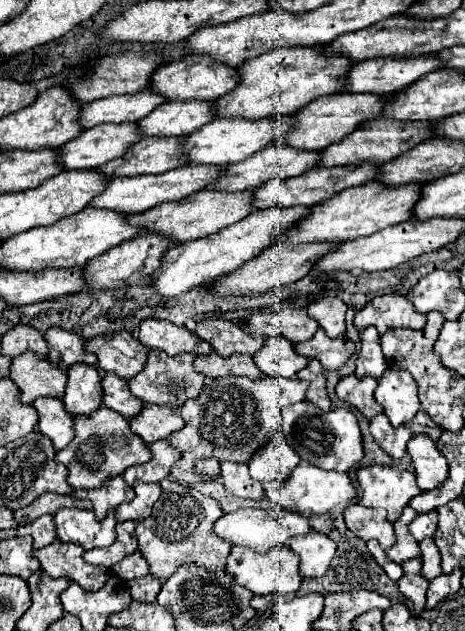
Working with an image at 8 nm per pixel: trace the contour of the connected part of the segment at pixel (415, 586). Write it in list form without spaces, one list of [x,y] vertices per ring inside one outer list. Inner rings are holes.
[[[409,559],[401,563],[403,577],[397,581],[399,591],[413,601],[413,611],[419,615],[425,609],[425,593],[429,587],[429,581],[421,575],[421,559]]]

